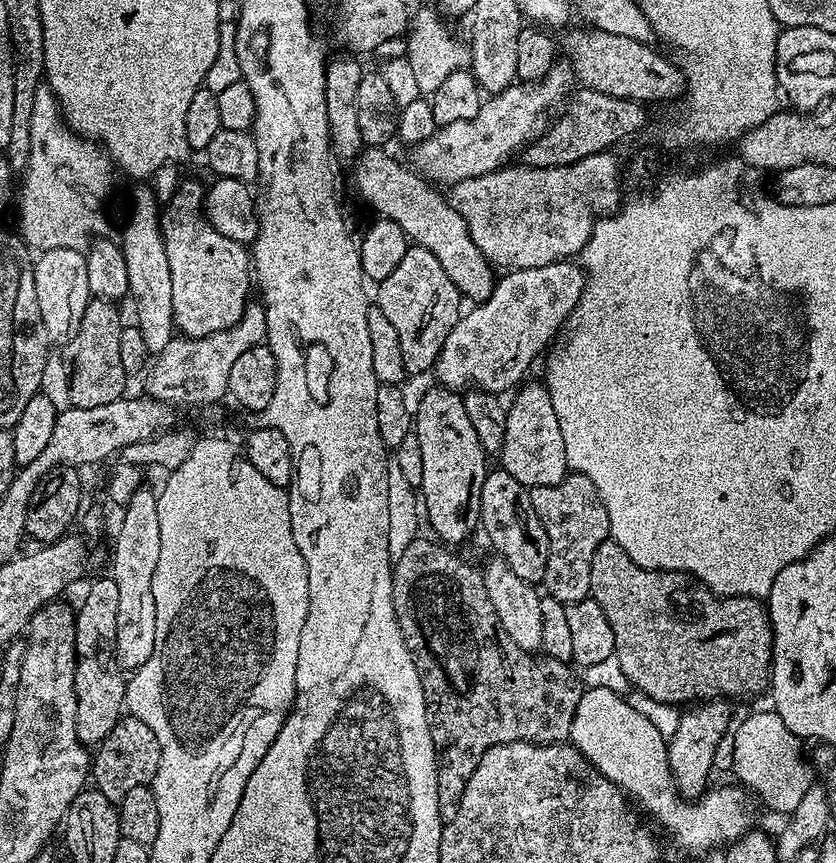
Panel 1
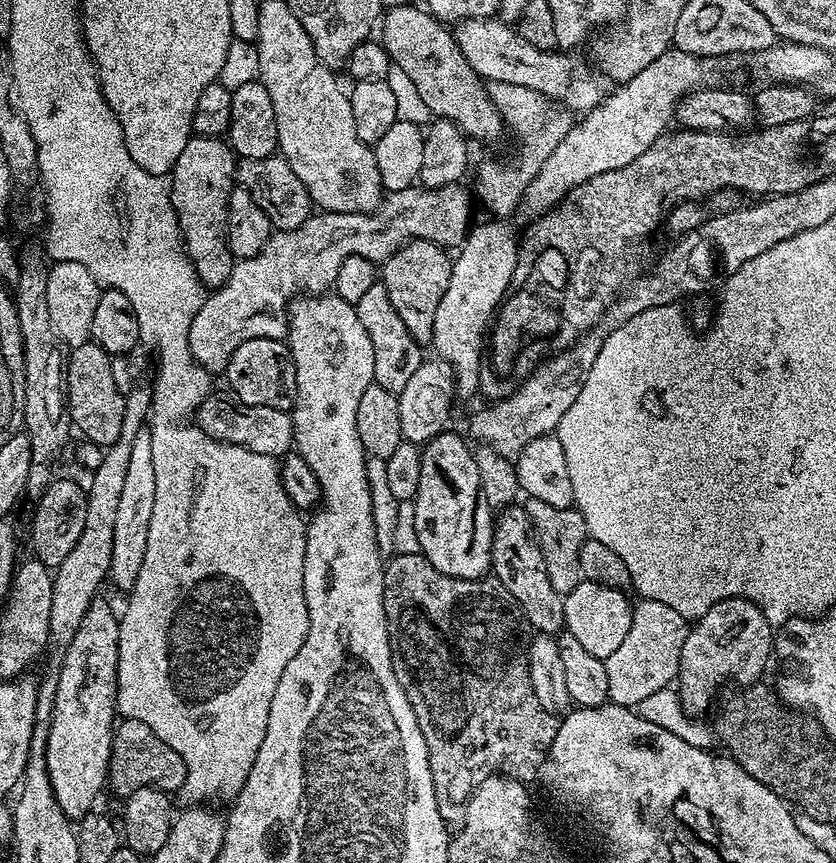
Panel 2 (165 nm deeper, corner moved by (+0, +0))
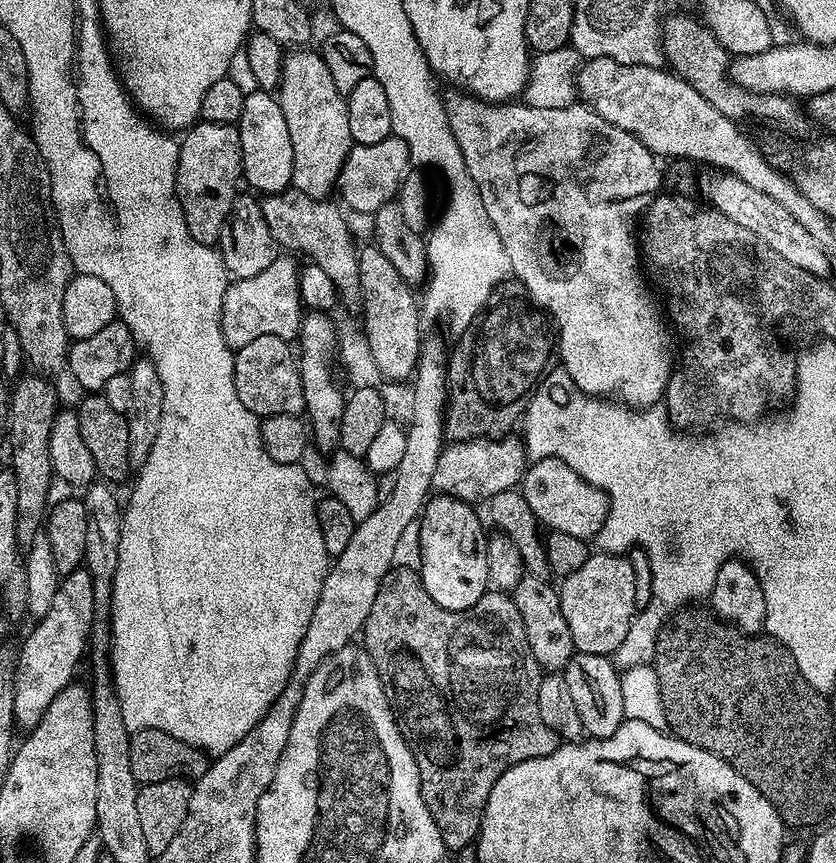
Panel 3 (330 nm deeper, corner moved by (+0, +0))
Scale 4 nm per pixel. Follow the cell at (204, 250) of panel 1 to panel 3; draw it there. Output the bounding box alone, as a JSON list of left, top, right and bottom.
[176,122,242,246]

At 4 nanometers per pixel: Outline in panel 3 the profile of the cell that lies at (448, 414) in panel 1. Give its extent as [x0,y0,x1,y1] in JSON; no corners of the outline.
[418,494,490,612]

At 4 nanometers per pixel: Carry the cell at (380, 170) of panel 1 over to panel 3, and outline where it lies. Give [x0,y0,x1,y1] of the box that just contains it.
[278,50,353,200]

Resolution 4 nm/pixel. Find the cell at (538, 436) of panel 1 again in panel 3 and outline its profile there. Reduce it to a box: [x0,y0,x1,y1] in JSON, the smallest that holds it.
[518,456,608,541]

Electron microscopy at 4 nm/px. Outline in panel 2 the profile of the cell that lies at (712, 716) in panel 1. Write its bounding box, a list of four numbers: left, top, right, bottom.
[678,598,774,718]

